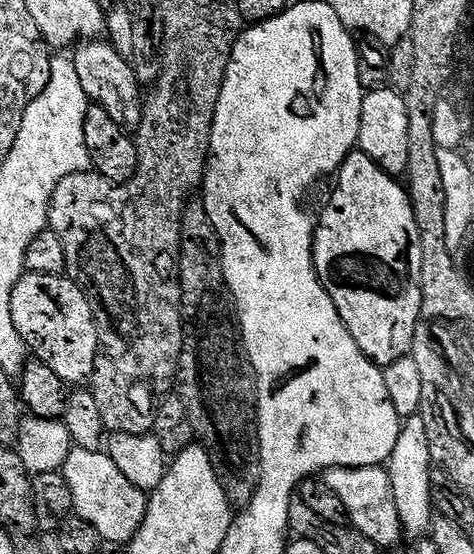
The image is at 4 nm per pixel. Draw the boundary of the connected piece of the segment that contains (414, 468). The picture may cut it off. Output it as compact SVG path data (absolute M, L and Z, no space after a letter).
M420 414L407 417L399 429L396 447L393 448L392 456L386 464L386 471L401 529L406 534L416 536L415 538L422 538L428 534L424 526L428 524L428 517L434 513L430 466L432 467L432 459L425 417Z

